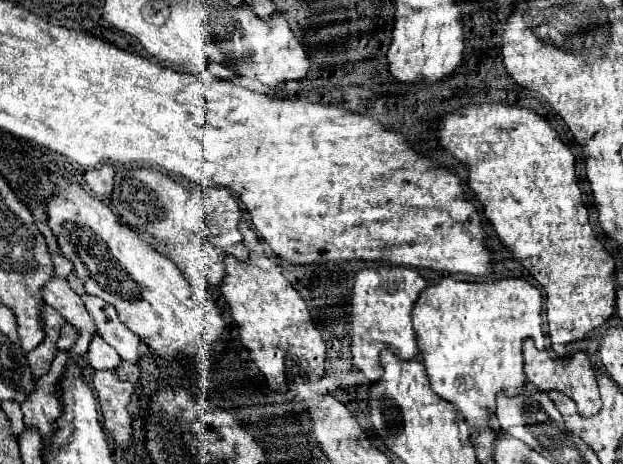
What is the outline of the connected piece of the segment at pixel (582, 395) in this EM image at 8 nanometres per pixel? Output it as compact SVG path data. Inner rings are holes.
M525 340L523 356L525 356L525 376L539 392L557 390L557 392L567 394L577 404L579 414L585 418L601 412L601 398L599 398L599 388L597 388L597 380L595 380L595 370L583 352L577 352L577 358L557 360L547 350L537 352L535 344L531 340Z

